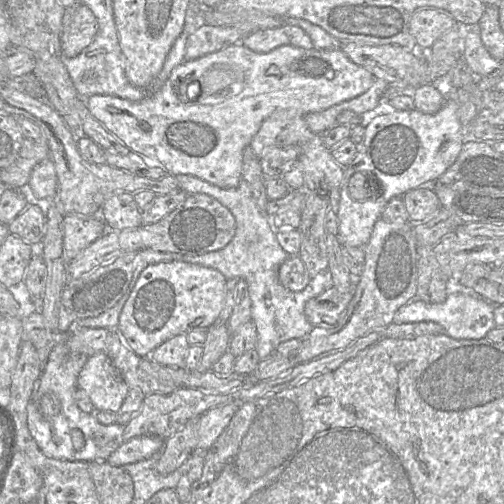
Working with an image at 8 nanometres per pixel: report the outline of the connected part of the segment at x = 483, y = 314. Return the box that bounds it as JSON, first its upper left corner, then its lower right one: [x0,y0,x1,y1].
[394,289,495,339]

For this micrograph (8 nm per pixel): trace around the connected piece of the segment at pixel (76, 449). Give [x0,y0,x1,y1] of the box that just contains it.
[27,337,124,462]

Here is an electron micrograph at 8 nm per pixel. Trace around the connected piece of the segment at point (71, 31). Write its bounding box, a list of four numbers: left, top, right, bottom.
[61,4,98,58]

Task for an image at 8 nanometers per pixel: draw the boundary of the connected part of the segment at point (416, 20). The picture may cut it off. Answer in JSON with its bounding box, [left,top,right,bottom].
[409,8,457,49]

